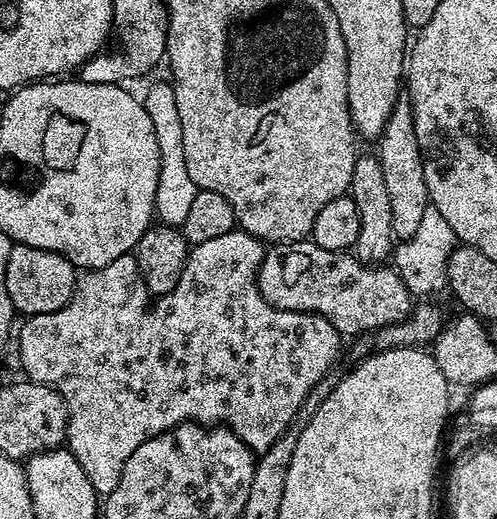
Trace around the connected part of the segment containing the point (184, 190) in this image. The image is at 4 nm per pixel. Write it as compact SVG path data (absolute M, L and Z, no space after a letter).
M170 82L155 83L141 99L143 108L153 121L153 133L157 133L157 145L161 153L161 173L157 177L157 197L155 198L155 219L168 227L182 228L193 197L197 190L193 177L185 165L185 145L181 145L181 117L177 114L175 89Z

